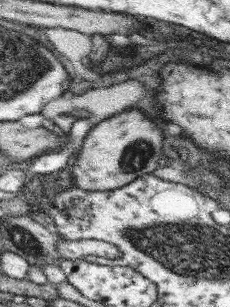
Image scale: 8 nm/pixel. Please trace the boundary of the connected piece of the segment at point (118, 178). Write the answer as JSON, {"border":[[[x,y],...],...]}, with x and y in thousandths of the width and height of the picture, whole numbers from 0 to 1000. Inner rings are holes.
{"border":[[[600,352],[513,368],[435,394],[370,443],[339,515],[304,544],[326,606],[348,609],[357,619],[409,625],[530,612],[561,593],[583,590],[583,583],[626,567],[657,567],[670,554],[696,547],[687,521],[709,524],[713,518],[704,489],[713,489],[713,430],[687,410],[687,388],[643,378],[643,368],[626,368]]]}

